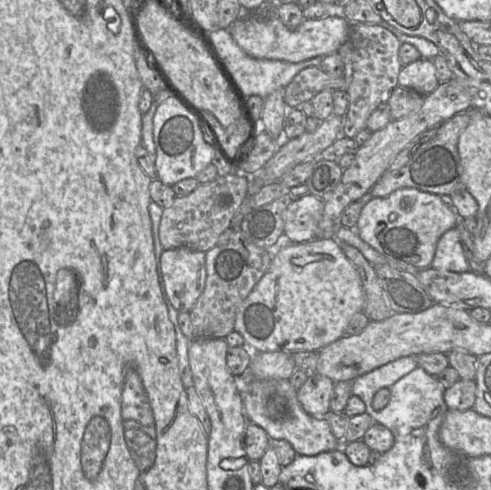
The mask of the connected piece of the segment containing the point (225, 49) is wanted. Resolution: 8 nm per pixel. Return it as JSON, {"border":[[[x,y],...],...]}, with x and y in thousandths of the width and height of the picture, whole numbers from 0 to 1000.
{"border":[[[448,57],[426,65],[428,78],[440,102],[454,120],[456,131],[468,147],[483,184],[499,204],[511,194],[525,194],[540,202],[564,182],[578,182],[613,143],[631,135],[650,135],[662,114],[646,114],[629,122],[593,129],[574,122],[519,120],[501,110],[477,84],[464,57]]]}

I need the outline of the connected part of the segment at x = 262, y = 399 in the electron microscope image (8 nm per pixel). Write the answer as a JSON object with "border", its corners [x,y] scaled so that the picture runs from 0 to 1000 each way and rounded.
{"border":[[[507,755],[483,769],[505,863],[536,873],[554,900],[587,900],[607,929],[642,931],[656,922],[697,914],[697,904],[676,884],[664,853],[642,853],[623,843],[587,776],[527,776]]]}

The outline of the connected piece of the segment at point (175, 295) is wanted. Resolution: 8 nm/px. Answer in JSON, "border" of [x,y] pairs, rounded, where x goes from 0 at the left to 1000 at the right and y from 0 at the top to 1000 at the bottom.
{"border":[[[377,504],[338,508],[326,543],[348,620],[363,637],[385,637],[418,586],[418,514]]]}

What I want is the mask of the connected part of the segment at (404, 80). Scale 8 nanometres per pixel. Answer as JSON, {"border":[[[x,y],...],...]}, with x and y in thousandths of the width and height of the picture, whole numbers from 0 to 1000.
{"border":[[[868,118],[821,133],[811,155],[811,176],[837,180],[862,196],[882,188],[894,171],[886,133]]]}

